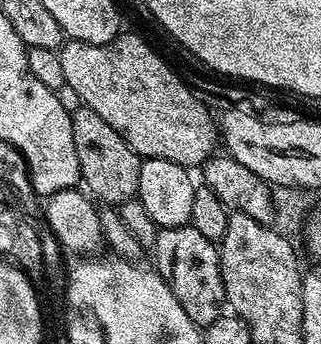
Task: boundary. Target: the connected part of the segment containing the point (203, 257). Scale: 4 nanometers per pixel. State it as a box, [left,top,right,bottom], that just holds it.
[153,224,226,328]

